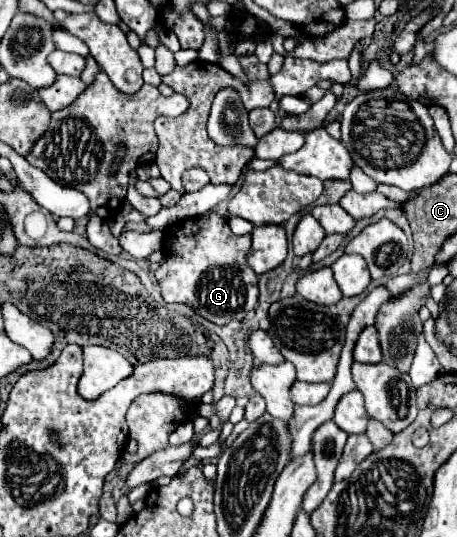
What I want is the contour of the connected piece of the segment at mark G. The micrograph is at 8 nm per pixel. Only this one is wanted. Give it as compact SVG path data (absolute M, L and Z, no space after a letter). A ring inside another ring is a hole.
M205 213L205 215L191 217L191 219L185 219L181 223L167 227L165 241L167 241L169 253L163 259L163 263L159 265L155 277L157 277L159 289L161 289L161 297L167 303L187 303L201 317L205 317L217 325L227 325L233 319L241 321L255 307L257 295L259 295L259 289L257 289L259 277L247 263L247 253L251 249L251 235L235 235L221 217L213 217L211 213ZM203 219L207 223L199 225Z

